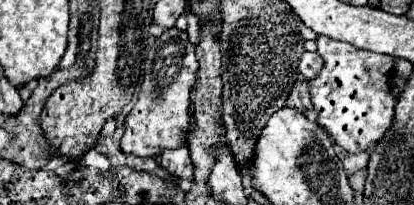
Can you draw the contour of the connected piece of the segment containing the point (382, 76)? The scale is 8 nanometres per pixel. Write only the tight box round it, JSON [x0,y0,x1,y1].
[310,37,398,153]

